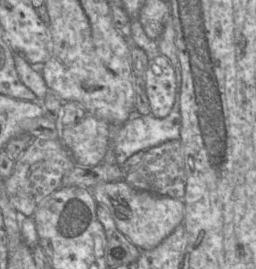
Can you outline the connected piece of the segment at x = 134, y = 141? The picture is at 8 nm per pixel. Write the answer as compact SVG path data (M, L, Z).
M173 66L176 75L175 101L170 113L165 118L156 118L151 113L148 115L134 114L127 122L117 127L114 140L114 152L118 165L123 165L133 154L153 148L171 140L180 140L181 113L180 96L178 93L178 75L176 66Z

